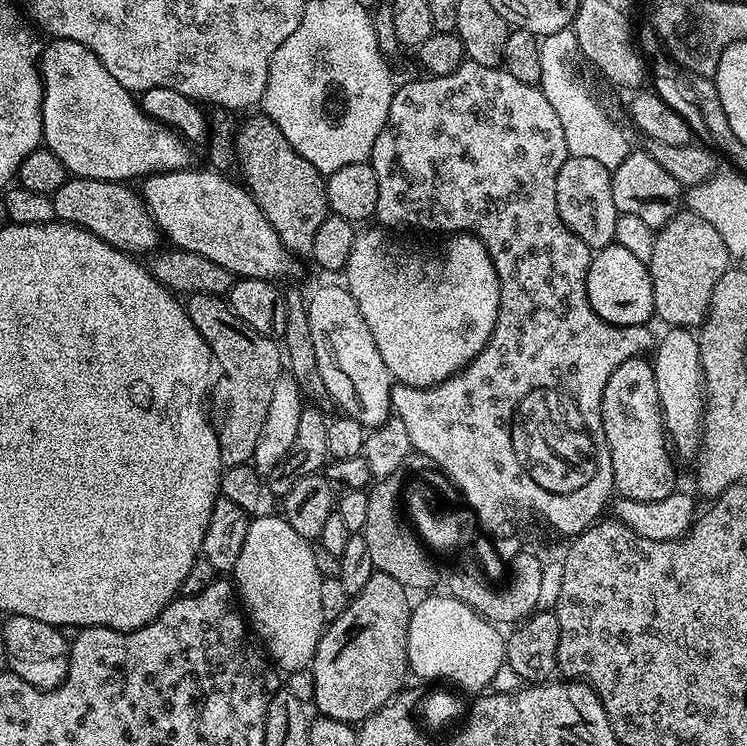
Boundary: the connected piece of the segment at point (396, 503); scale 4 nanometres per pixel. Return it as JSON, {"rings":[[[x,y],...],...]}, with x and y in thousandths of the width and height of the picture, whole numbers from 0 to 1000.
{"rings":[[[535,630],[522,634],[517,639],[505,642],[497,650],[495,658],[493,660],[495,680],[490,688],[490,705],[487,706],[486,717],[491,736],[495,737],[495,747],[502,765],[510,767],[511,769],[522,769],[522,775],[533,775],[533,780],[538,780],[538,786],[544,790],[573,788],[568,791],[578,791],[582,790],[578,787],[584,783],[584,756],[573,747],[576,744],[574,736],[561,723],[550,721],[552,724],[546,724],[549,708],[544,701],[542,693],[538,690],[538,650],[544,643],[539,635],[541,633]]]}

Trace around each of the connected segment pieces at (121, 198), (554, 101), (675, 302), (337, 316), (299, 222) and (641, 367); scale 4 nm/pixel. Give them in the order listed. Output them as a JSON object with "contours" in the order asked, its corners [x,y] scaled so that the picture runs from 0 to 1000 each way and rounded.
{"contours":[[[[96,236],[70,261],[75,295],[114,306],[147,330],[173,340],[203,340],[216,331],[217,312],[193,273],[193,264],[181,251],[158,241],[122,241]]],[[[764,36],[747,40],[742,46],[727,50],[722,55],[724,72],[724,107],[722,118],[736,131],[736,142],[747,147],[747,158],[752,164],[752,180],[758,180],[758,196],[764,208],[774,212],[795,212],[795,217],[806,217],[815,228],[823,228],[841,210],[842,194],[835,194],[835,182],[830,177],[819,177],[819,161],[803,146],[795,125],[787,113],[766,92],[760,79],[772,74],[771,48]]],[[[912,282],[878,311],[876,340],[866,355],[876,383],[877,422],[885,424],[890,436],[926,442],[942,433],[956,383],[961,383],[961,373],[967,373],[977,357],[977,345],[967,324],[967,314],[961,314],[945,292]]],[[[454,379],[439,381],[411,398],[415,426],[415,453],[420,453],[420,475],[426,480],[426,496],[431,496],[431,512],[444,531],[444,539],[459,556],[474,560],[490,576],[507,572],[526,556],[525,516],[527,513],[506,464],[501,464],[501,448],[479,416],[479,405]]],[[[352,153],[335,157],[323,172],[320,168],[313,192],[319,225],[327,229],[325,245],[345,271],[351,287],[356,287],[361,303],[367,303],[372,319],[378,319],[392,343],[416,345],[420,308],[426,308],[442,287],[435,232],[420,228],[420,223],[383,190],[383,180]]],[[[846,477],[838,485],[833,485],[833,491],[822,496],[822,501],[817,501],[817,512],[811,512],[811,523],[806,528],[806,571],[817,603],[819,651],[834,669],[876,673],[906,658],[905,627],[900,623],[902,611],[897,605],[897,591],[889,578],[889,556],[884,548],[876,496],[866,481]]]]}

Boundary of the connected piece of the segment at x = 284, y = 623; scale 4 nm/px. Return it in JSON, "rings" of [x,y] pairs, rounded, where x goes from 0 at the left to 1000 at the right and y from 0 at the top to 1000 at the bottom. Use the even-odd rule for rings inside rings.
{"rings":[[[348,689],[333,696],[329,727],[324,727],[324,743],[319,743],[319,753],[311,760],[308,772],[313,779],[324,815],[327,810],[325,819],[329,822],[331,835],[341,857],[351,869],[353,862],[352,873],[371,897],[382,895],[382,902],[390,903],[411,897],[416,891],[428,853],[436,840],[431,823],[431,765],[428,767],[428,756],[423,752],[424,736],[415,725],[404,721],[404,716],[399,716],[394,705],[388,705],[388,700],[380,697],[379,690],[353,690]]]}

